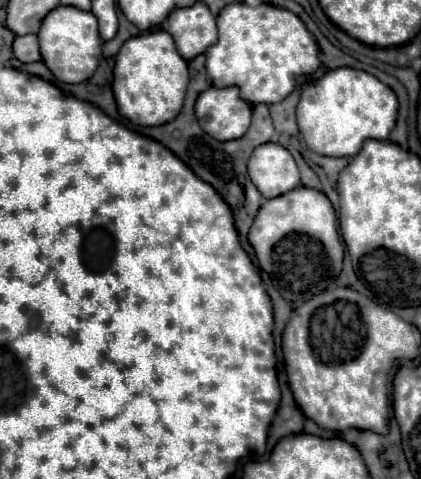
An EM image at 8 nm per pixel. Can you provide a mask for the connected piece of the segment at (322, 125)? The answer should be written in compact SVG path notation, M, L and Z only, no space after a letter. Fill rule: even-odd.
M337 68L337 70L329 70L321 80L303 86L301 100L297 104L297 124L299 124L301 136L305 138L307 146L313 152L323 154L323 156L355 156L361 150L365 140L389 138L389 132L395 126L397 106L399 104L397 104L395 92L383 82L379 82L375 76L363 70L355 70L355 68Z

